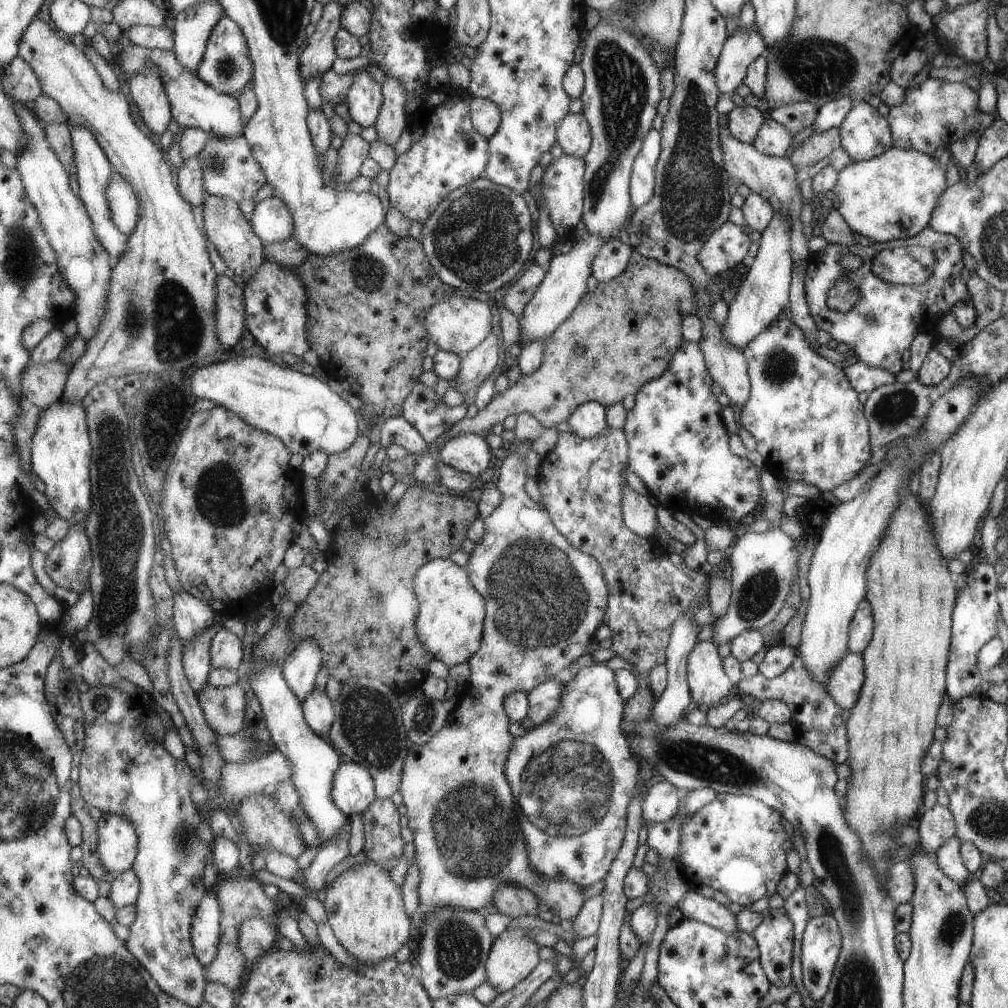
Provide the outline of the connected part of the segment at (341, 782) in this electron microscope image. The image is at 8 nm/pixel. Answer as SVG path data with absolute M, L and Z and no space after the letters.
M355 761L341 763L332 793L333 800L348 817L364 813L378 798L372 772Z

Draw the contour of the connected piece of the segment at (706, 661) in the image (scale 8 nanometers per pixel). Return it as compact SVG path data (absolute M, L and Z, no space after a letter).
M711 641L693 645L686 658L686 669L690 699L697 708L704 711L704 708L709 708L729 694L731 682L724 668L721 668L717 647Z

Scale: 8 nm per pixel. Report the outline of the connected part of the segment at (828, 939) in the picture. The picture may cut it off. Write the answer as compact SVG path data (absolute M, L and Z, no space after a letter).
M825 913L807 921L800 940L800 968L802 985L815 1002L828 989L840 940L837 921L831 915Z

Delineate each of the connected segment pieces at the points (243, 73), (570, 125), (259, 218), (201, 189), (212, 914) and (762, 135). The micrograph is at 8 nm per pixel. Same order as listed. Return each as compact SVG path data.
M224 16L220 23L213 29L208 47L196 70L196 73L207 83L216 88L220 93L237 96L245 90L249 82L256 76L248 38L242 28L232 18Z
M569 113L558 128L558 144L563 152L582 157L591 148L592 133L583 113Z
M275 194L258 202L249 219L257 236L266 244L281 242L294 236L292 210Z
M200 154L192 158L191 160L184 161L182 165L178 167L178 186L185 200L191 201L194 206L199 204L204 205L206 201L205 187L204 187L204 168L200 162Z
M206 894L196 910L192 941L196 955L207 967L220 953L222 910L215 894Z
M769 118L761 123L755 138L752 140L752 145L761 154L783 157L785 150L791 143L792 136L784 126Z

